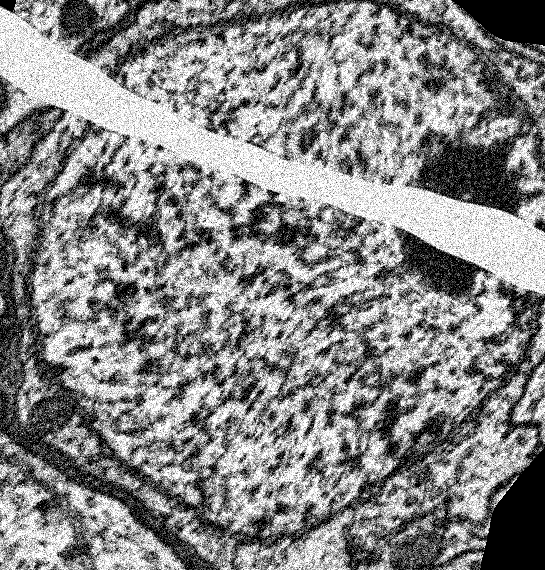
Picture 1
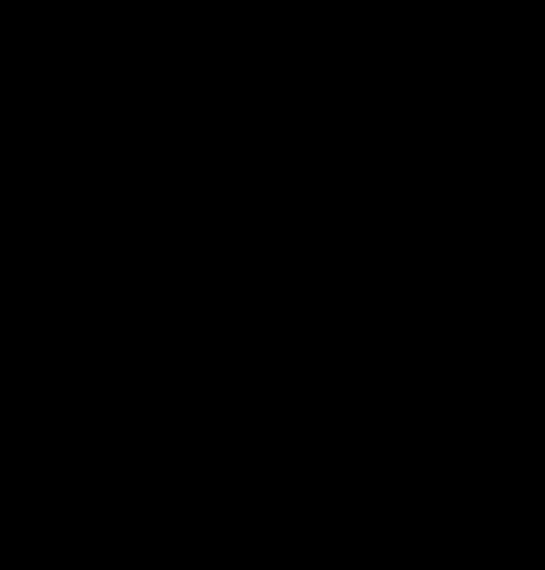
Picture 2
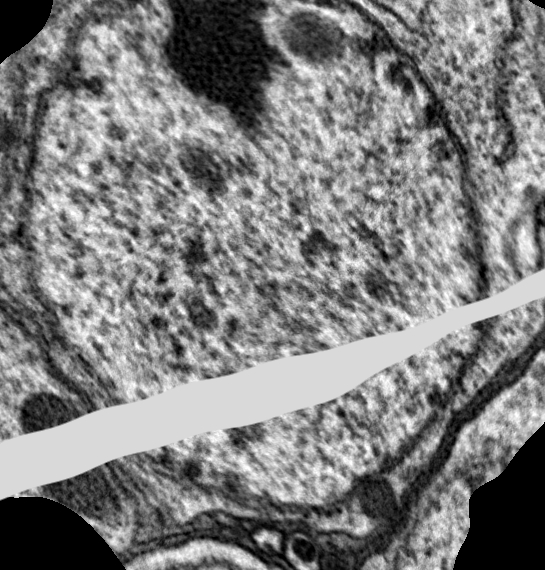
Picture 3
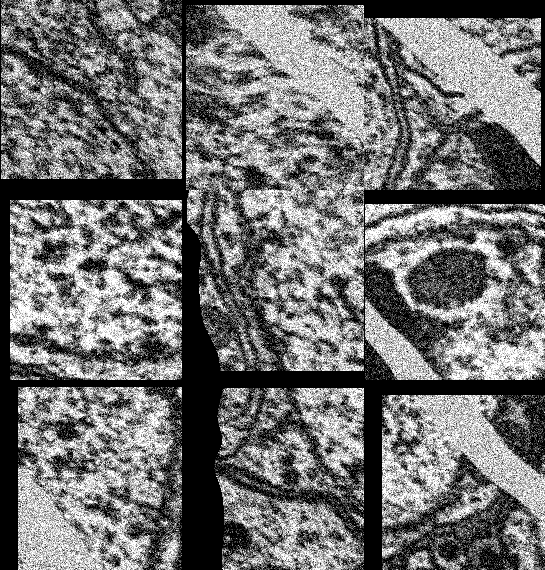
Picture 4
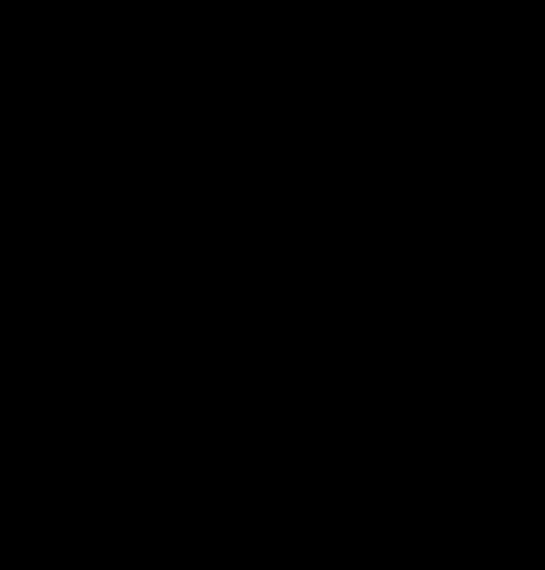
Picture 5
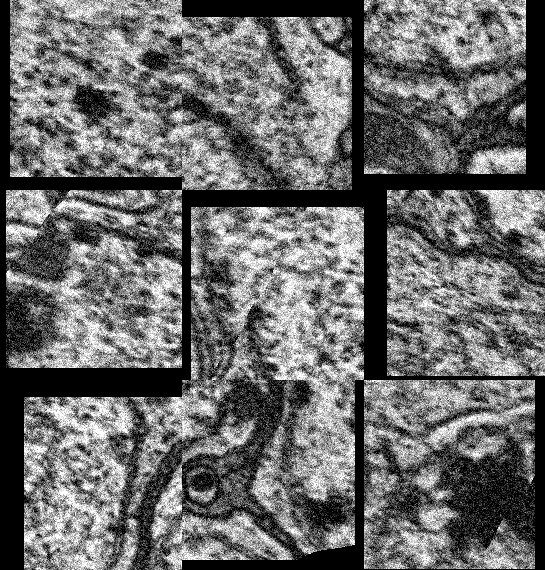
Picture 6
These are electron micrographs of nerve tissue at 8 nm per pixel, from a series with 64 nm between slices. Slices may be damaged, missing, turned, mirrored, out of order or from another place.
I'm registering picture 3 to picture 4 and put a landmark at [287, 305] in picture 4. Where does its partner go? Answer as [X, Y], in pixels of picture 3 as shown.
[69, 146]

